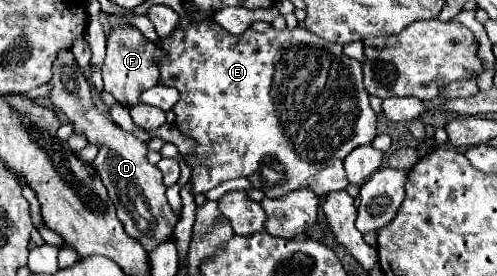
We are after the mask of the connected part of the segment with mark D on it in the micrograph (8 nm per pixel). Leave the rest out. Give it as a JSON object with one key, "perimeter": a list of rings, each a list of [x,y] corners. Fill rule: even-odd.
{"perimeter":[[[69,49],[59,51],[59,57],[53,63],[53,77],[49,85],[49,99],[53,107],[67,117],[67,121],[73,125],[73,133],[85,135],[87,143],[97,145],[99,153],[93,161],[93,167],[97,169],[103,185],[107,187],[109,197],[115,203],[117,217],[121,219],[127,235],[137,239],[147,253],[155,251],[157,245],[171,241],[173,227],[179,219],[167,203],[161,171],[147,161],[147,149],[141,139],[137,139],[133,133],[123,131],[93,105],[89,81]]]}

